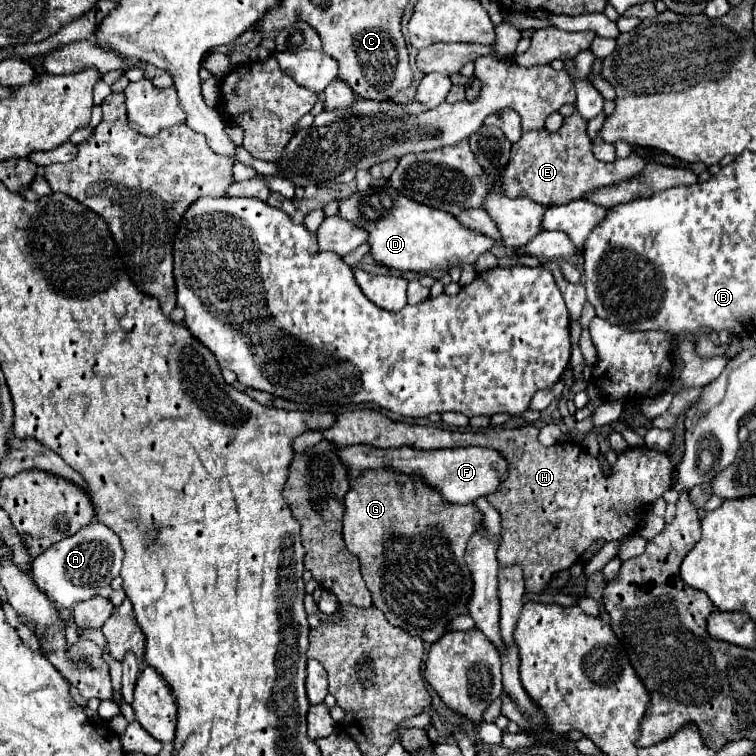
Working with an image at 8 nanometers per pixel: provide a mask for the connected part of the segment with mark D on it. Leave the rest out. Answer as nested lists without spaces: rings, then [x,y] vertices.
[[[392,184],[376,188],[370,186],[368,190],[356,192],[350,198],[342,200],[340,216],[346,216],[346,220],[354,224],[358,222],[358,226],[370,232],[368,242],[372,246],[372,256],[376,262],[404,272],[438,272],[458,266],[464,278],[470,280],[470,276],[476,278],[478,274],[478,258],[494,246],[494,240],[484,234],[472,232],[470,228],[464,228],[452,214],[406,198]]]

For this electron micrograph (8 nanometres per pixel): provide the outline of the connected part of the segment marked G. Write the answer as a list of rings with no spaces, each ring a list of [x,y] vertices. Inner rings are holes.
[[[392,468],[366,470],[360,472],[360,476],[348,474],[348,478],[350,490],[344,496],[344,540],[348,552],[352,552],[360,562],[360,572],[372,592],[374,606],[382,610],[392,626],[398,626],[428,644],[436,642],[452,618],[466,614],[472,578],[464,562],[464,552],[468,538],[480,526],[480,510],[474,502],[446,502],[442,494],[424,484],[420,476],[402,474]]]

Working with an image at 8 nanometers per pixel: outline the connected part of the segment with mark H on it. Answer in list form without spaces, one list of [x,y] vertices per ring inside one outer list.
[[[356,410],[356,412],[342,412],[336,416],[336,422],[324,430],[324,438],[340,444],[370,444],[376,448],[398,448],[410,446],[418,450],[434,450],[434,448],[456,448],[456,446],[490,446],[496,448],[500,454],[506,456],[510,462],[510,472],[502,478],[502,488],[496,494],[490,494],[486,500],[492,502],[500,510],[502,516],[502,544],[496,552],[498,562],[502,568],[518,564],[524,572],[526,590],[534,594],[542,594],[548,590],[548,584],[554,574],[568,570],[584,550],[598,538],[602,540],[620,540],[626,534],[634,532],[638,526],[636,510],[640,504],[650,504],[664,494],[673,483],[674,466],[670,457],[658,450],[642,448],[628,448],[626,452],[618,454],[617,461],[612,467],[612,474],[606,478],[600,470],[598,458],[590,456],[584,446],[580,444],[556,444],[556,446],[542,446],[538,442],[538,430],[534,426],[522,428],[496,428],[486,434],[478,432],[450,432],[448,428],[432,425],[414,425],[394,422],[376,410]]]

